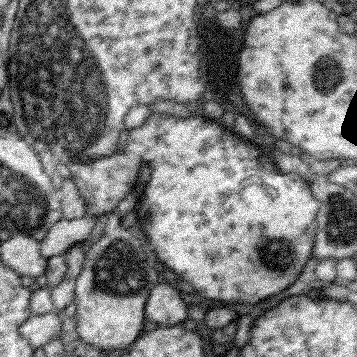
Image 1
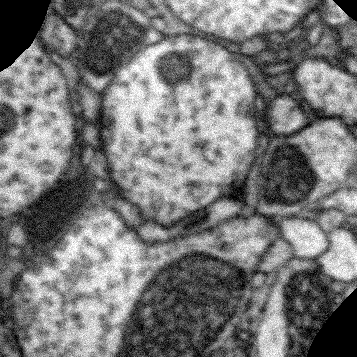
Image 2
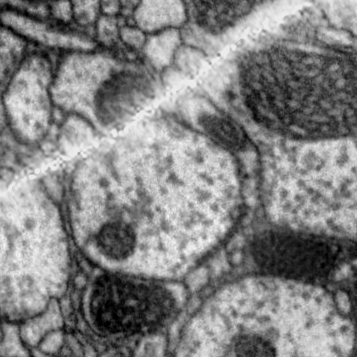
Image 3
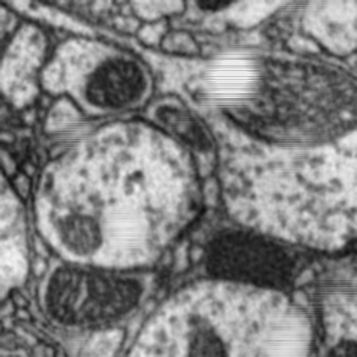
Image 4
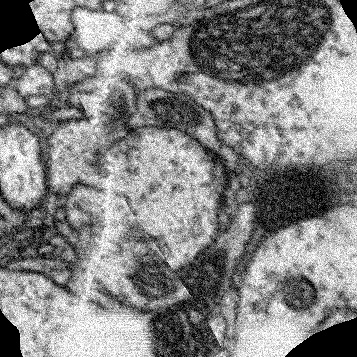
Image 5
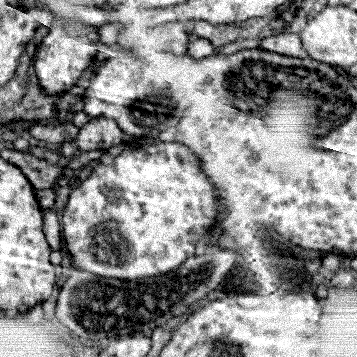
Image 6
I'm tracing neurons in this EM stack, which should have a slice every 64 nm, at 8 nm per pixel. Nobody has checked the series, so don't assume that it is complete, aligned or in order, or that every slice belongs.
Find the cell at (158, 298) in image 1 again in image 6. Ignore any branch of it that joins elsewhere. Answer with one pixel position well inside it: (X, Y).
(101, 134)

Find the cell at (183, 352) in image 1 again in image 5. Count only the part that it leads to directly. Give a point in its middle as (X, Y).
(18, 169)

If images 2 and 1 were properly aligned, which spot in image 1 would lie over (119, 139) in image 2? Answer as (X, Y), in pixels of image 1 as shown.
(234, 158)

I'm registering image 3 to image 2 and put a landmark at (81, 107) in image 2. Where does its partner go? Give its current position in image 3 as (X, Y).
(198, 292)

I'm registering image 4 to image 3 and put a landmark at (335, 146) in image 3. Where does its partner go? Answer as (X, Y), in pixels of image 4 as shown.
(303, 151)

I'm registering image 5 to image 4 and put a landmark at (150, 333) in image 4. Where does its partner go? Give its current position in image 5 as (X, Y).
(245, 307)

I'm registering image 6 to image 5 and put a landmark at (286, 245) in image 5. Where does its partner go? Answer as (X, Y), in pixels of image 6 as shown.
(240, 311)

